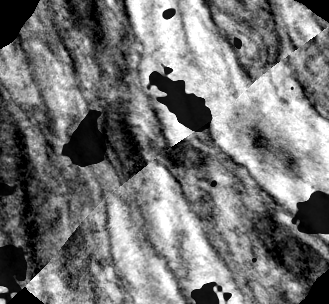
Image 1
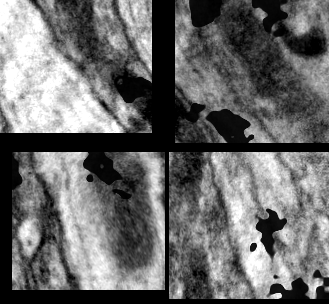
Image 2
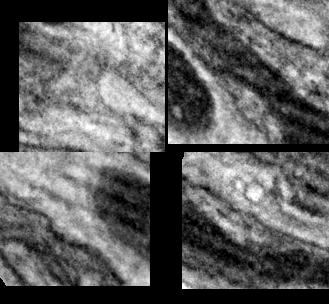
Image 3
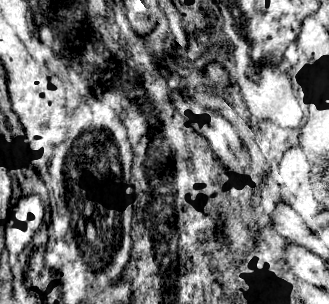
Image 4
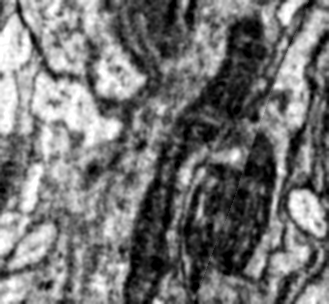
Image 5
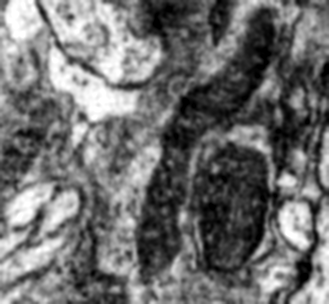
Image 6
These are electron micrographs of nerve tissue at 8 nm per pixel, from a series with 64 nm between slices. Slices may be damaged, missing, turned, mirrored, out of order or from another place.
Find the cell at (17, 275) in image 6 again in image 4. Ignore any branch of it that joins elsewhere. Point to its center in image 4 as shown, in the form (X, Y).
(311, 268)

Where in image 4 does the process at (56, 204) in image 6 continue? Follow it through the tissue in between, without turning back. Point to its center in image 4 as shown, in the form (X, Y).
(286, 222)

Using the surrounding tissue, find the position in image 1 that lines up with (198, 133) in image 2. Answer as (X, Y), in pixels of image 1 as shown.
(126, 172)

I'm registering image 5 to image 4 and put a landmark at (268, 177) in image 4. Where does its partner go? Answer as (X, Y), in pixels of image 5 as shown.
(35, 211)

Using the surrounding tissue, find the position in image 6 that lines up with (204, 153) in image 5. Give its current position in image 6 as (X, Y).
(208, 127)

